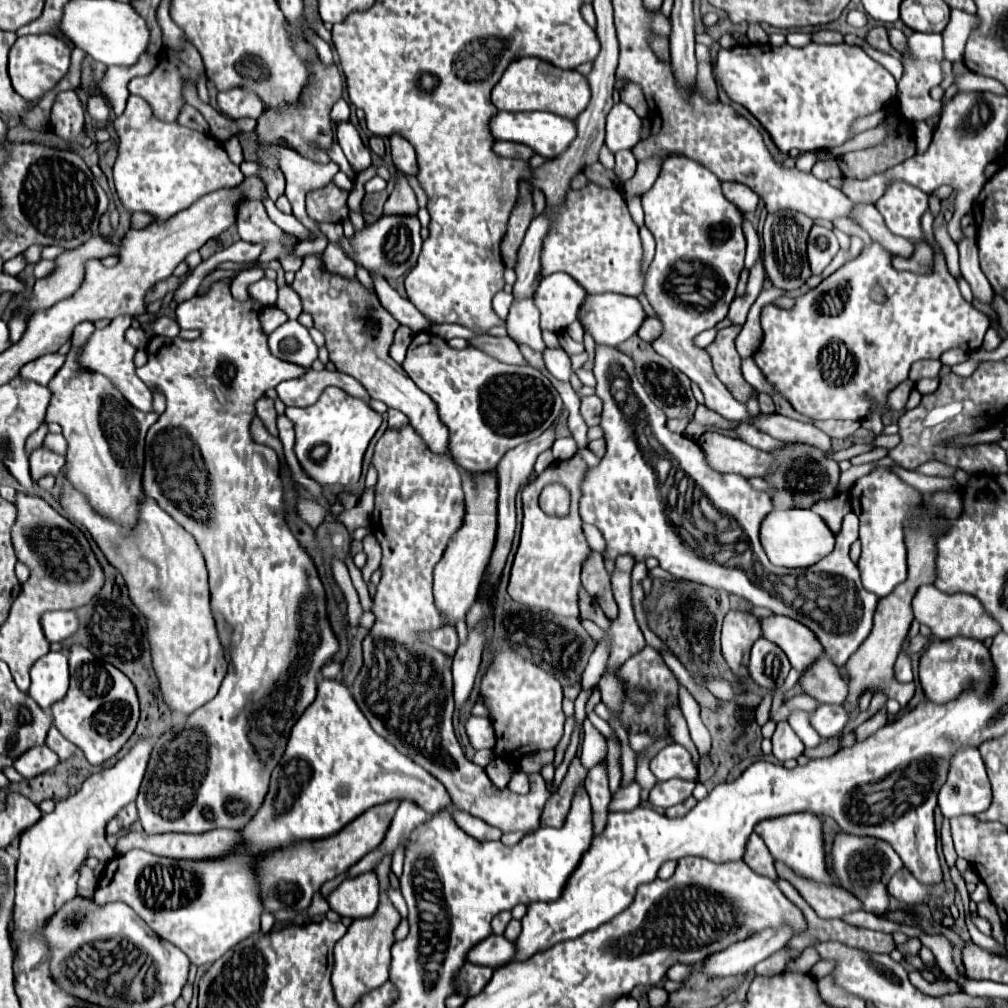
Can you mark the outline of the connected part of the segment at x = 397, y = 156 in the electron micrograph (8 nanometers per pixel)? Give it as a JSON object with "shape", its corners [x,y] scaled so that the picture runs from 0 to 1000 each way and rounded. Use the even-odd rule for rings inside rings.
{"shape":[[[396,134],[388,136],[388,146],[390,146],[390,162],[394,168],[398,168],[404,174],[414,174],[416,166],[414,166],[414,152],[408,146],[406,140],[402,140]]]}

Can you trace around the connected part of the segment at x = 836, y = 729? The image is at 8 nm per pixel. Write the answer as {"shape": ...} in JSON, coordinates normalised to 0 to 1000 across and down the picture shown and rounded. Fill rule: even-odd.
{"shape":[[[814,699],[805,709],[805,719],[816,733],[832,731],[844,713],[844,705],[836,699]]]}

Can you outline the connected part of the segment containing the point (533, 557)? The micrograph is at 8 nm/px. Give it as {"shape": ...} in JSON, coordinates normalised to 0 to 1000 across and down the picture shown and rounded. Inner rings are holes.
{"shape":[[[568,451],[561,457],[551,457],[545,461],[545,471],[524,479],[518,485],[519,525],[517,539],[507,564],[505,590],[513,598],[533,602],[557,612],[574,614],[574,584],[576,584],[576,564],[586,551],[586,543],[578,529],[578,517],[574,511],[576,479],[582,471],[582,459],[578,453]],[[545,479],[559,479],[566,485],[566,507],[561,513],[543,511],[535,503],[535,489]]]}

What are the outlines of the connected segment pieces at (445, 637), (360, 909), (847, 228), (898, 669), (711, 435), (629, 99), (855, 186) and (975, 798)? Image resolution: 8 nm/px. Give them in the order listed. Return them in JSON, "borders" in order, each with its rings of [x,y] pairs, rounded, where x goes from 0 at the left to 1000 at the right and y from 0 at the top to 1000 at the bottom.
{"borders":[[[[438,622],[438,624],[428,626],[428,628],[418,628],[416,632],[420,638],[426,638],[434,646],[438,646],[439,650],[449,652],[453,646],[453,626],[447,622]]],[[[372,864],[342,872],[326,890],[326,900],[338,910],[366,910],[376,898],[376,870]]],[[[839,216],[830,217],[827,219],[827,224],[841,233],[846,232],[850,233],[856,238],[859,244],[864,242],[865,237],[859,231],[859,229],[854,227],[852,224],[848,223],[842,217]]],[[[894,648],[894,650],[890,652],[890,658],[888,658],[888,674],[894,678],[906,676],[904,654],[902,654],[902,650],[898,650],[898,648]]],[[[709,428],[697,430],[693,441],[703,463],[715,469],[755,473],[763,467],[763,461],[767,459],[767,453],[761,447],[753,447],[737,439],[735,436],[727,436]]],[[[624,82],[624,84],[616,90],[616,100],[620,100],[634,116],[640,116],[640,114],[642,114],[642,102],[640,102],[640,96],[638,96],[636,88],[630,86],[630,82]]],[[[876,172],[864,174],[862,178],[840,178],[836,176],[834,189],[846,199],[846,201],[868,201],[876,191]]],[[[955,741],[947,745],[947,751],[943,753],[941,769],[938,779],[932,785],[932,801],[938,809],[938,813],[945,813],[949,809],[967,809],[977,805],[983,799],[983,779],[979,773],[979,765],[975,759],[975,753],[971,749],[969,741]]]]}

